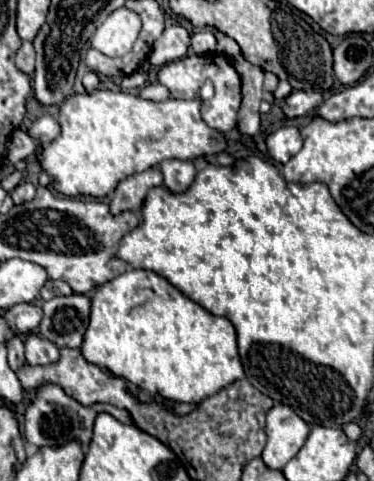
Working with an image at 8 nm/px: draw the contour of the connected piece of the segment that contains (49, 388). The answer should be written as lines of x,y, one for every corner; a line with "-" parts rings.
45,384
45,386
41,386
37,390
35,398
31,400
31,404
29,404
27,412
25,412
25,436
35,446
59,446
63,442
69,442
69,440
77,438
83,444
83,448
87,450
89,438
91,438
91,432
93,432
93,422
95,422
99,412
109,412
111,416
117,416
119,422
133,424
131,414
127,410
123,410
123,408
115,408
111,404
83,406
77,400
69,398
59,386

